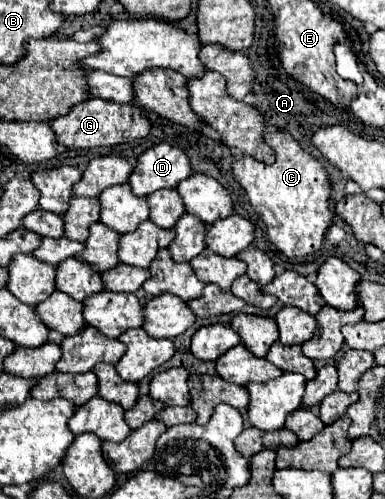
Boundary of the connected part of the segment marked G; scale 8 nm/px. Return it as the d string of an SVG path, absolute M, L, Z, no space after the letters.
M87 98L75 104L67 116L49 120L49 126L55 132L55 138L65 148L95 148L95 146L115 146L123 142L131 142L149 134L149 120L143 116L137 104L117 104L101 98Z

